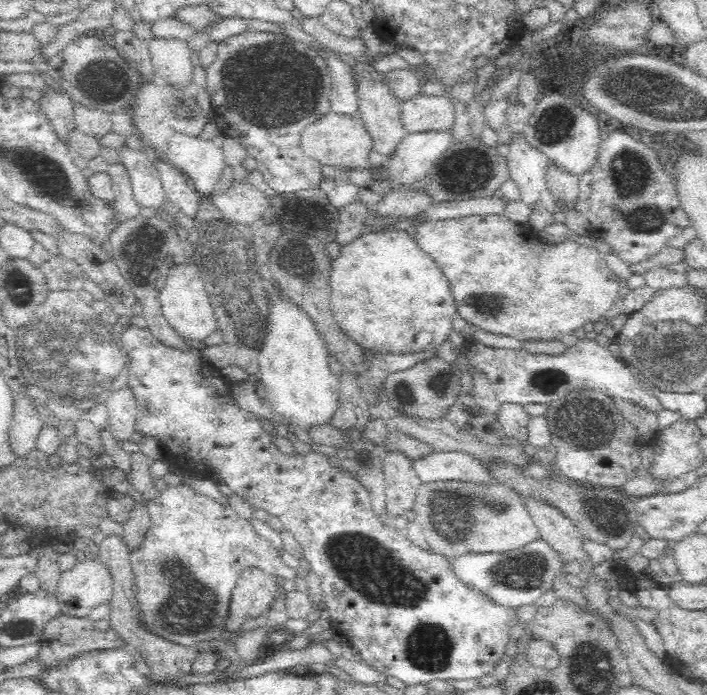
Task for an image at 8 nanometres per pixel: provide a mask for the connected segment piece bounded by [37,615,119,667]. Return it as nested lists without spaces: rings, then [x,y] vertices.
[[[58,615],[45,626],[45,631],[43,632],[42,638],[39,640],[41,647],[37,655],[37,660],[43,667],[58,664],[58,662],[70,660],[70,658],[74,658],[74,656],[78,656],[78,654],[96,649],[104,650],[114,648],[118,638],[117,633],[110,633],[110,630],[99,631],[98,629],[94,629],[89,617],[79,619]]]

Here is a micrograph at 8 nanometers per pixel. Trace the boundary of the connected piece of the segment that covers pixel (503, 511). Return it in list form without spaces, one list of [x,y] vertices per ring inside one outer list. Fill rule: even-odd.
[[[457,480],[434,481],[422,483],[414,496],[411,517],[422,526],[422,535],[434,553],[441,557],[452,558],[458,554],[502,553],[526,546],[534,540],[539,540],[539,531],[533,520],[516,497],[516,493],[503,483],[496,485],[474,484]]]

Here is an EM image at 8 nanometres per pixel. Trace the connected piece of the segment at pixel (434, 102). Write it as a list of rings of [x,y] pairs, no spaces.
[[[416,94],[401,102],[401,121],[406,132],[450,134],[454,126],[454,112],[450,96]]]

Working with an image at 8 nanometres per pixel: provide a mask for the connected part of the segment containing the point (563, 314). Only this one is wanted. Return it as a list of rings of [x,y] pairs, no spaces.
[[[480,214],[466,215],[451,219],[427,222],[420,225],[417,236],[422,236],[422,240],[418,240],[420,248],[430,254],[434,258],[434,262],[438,268],[444,273],[451,286],[453,297],[457,303],[458,317],[464,319],[469,327],[473,329],[485,330],[492,334],[504,334],[504,336],[513,336],[519,341],[524,340],[559,340],[563,334],[574,332],[580,326],[589,327],[603,316],[608,310],[619,306],[619,281],[620,280],[606,265],[604,255],[595,249],[586,247],[572,239],[565,239],[564,242],[551,244],[540,241],[540,238],[530,231],[526,226],[520,223],[513,223],[503,214]]]

